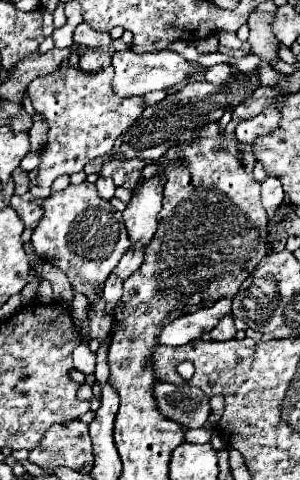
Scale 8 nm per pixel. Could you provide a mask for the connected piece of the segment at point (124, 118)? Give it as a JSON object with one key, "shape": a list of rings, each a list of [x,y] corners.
{"shape":[[[60,65],[48,75],[36,77],[28,85],[28,97],[34,109],[48,121],[48,143],[42,151],[38,167],[40,187],[50,187],[64,173],[78,173],[84,165],[100,155],[106,155],[116,139],[142,115],[146,109],[144,97],[120,97],[112,91],[114,67],[98,73],[84,73],[80,67]]]}

